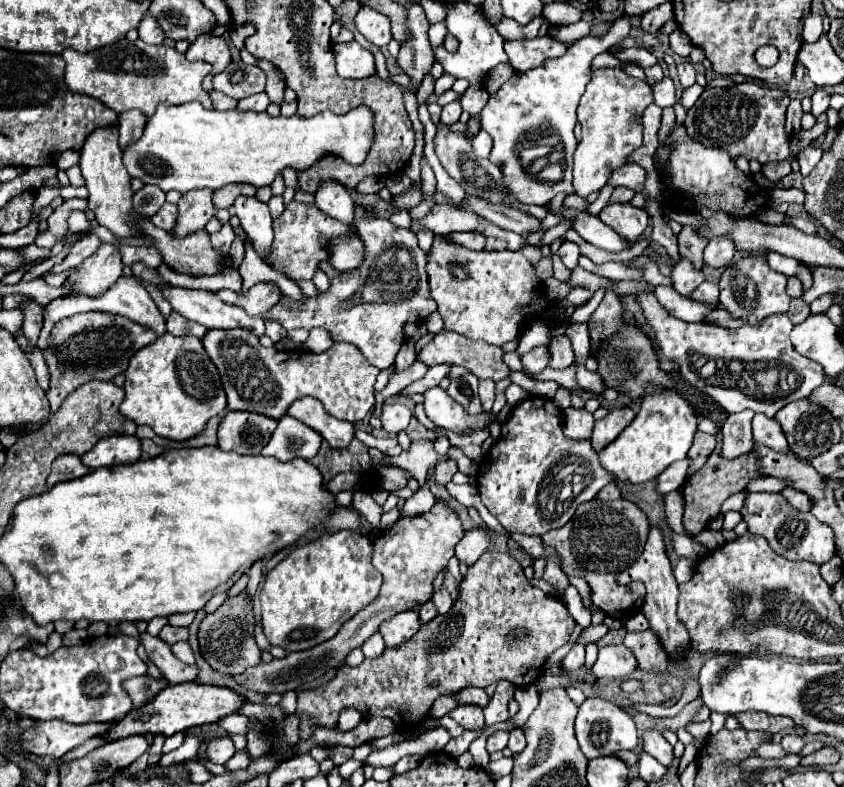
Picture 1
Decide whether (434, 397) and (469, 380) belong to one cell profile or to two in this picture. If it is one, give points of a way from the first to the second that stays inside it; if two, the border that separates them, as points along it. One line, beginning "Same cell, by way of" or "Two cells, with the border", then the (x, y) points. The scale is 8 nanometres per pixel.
Two cells, with the border (446, 390), (451, 395), (451, 398), (462, 406), (464, 413), (470, 417), (477, 417), (484, 411)

